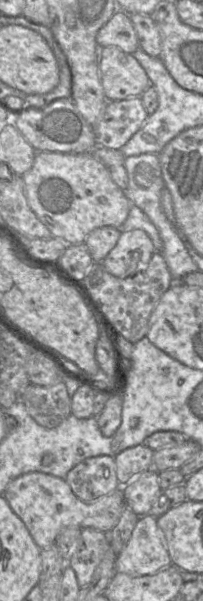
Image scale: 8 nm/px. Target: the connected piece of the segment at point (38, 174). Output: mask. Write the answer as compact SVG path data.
M38 151L33 166L23 176L28 204L53 237L62 238L67 245L84 244L88 234L96 228L120 228L128 217L131 202L112 180L106 167L91 153L60 153Z

